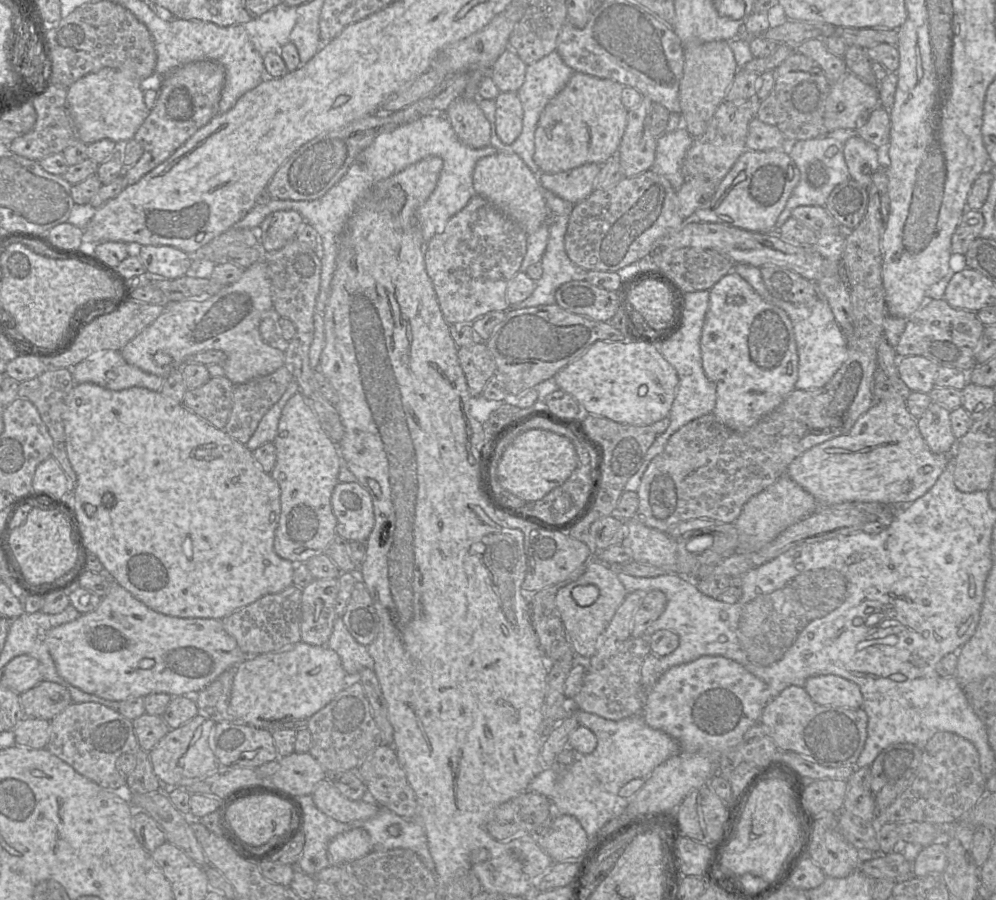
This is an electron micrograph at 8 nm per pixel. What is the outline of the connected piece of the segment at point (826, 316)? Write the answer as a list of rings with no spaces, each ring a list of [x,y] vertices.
[[[735,263],[733,271],[739,274],[765,302],[782,309],[790,319],[798,355],[795,388],[813,390],[826,385],[847,359],[846,336],[836,322],[827,301],[819,298],[813,305],[794,305],[776,299],[768,292],[762,280],[760,268]]]

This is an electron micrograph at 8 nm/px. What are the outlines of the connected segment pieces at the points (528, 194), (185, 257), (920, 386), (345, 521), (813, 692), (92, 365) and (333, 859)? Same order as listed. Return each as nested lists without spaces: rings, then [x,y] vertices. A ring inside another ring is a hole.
[[[498,152],[479,159],[473,172],[473,188],[476,195],[489,201],[519,225],[527,235],[534,233],[547,222],[548,208],[538,176],[517,154]]]
[[[142,246],[138,257],[147,272],[168,279],[189,274],[192,264],[192,256],[172,246]]]
[[[906,356],[897,362],[898,375],[912,392],[929,393],[935,387],[939,366],[923,356]]]
[[[357,481],[338,482],[331,495],[336,534],[349,541],[366,542],[374,526],[369,493]]]
[[[836,675],[809,677],[804,685],[810,698],[821,706],[860,708],[863,696],[854,682]]]
[[[111,349],[92,353],[70,370],[74,385],[90,382],[114,391],[131,387],[159,391],[165,379],[127,363],[120,351]]]
[[[355,828],[338,834],[328,845],[328,859],[331,865],[343,865],[357,860],[372,851],[369,833]]]

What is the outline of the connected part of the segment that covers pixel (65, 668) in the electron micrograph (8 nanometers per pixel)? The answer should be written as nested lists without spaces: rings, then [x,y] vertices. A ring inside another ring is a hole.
[[[111,579],[108,593],[101,599],[100,605],[91,612],[81,614],[71,622],[50,629],[46,634],[46,644],[55,662],[57,672],[63,679],[86,693],[113,701],[123,701],[132,697],[145,697],[156,693],[165,693],[172,697],[191,695],[194,698],[194,695],[217,679],[224,671],[235,669],[238,664],[247,658],[247,655],[240,650],[234,638],[224,630],[221,620],[213,618],[181,618],[159,613],[146,606],[115,580]]]

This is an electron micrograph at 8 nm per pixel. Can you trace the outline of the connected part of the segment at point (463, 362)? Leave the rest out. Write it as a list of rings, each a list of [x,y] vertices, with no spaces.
[[[476,342],[458,348],[458,360],[464,372],[470,397],[479,396],[496,371],[494,358],[486,346],[486,342]]]

